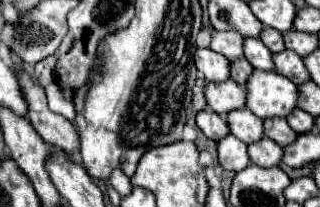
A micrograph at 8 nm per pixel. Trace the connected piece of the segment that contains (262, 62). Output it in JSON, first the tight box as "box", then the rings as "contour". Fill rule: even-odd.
{"box":[245,38,275,70],"contour":[[[247,38],[245,40],[245,58],[253,64],[257,70],[275,70],[273,68],[273,54],[259,38]]]}

